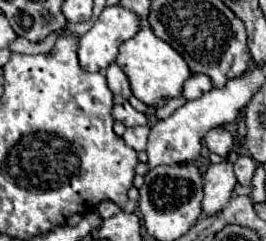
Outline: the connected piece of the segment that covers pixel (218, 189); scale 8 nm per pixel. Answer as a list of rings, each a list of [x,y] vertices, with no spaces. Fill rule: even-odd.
[[[224,157],[222,163],[210,165],[204,175],[204,199],[202,199],[202,213],[212,215],[218,213],[230,199],[232,189],[236,185],[234,165]]]

